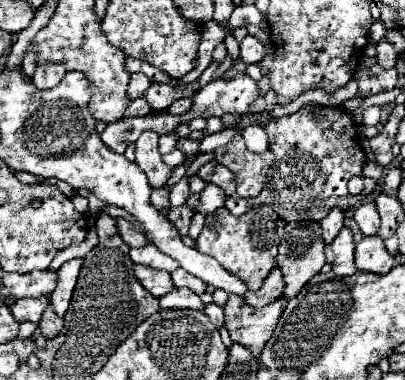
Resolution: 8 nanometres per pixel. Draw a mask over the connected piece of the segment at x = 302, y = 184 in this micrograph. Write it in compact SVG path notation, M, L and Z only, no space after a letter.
M314 105L302 107L294 115L286 117L274 117L264 129L270 139L270 149L276 155L274 165L270 167L268 181L262 189L262 193L256 199L248 199L246 203L234 203L236 197L236 183L234 175L228 171L228 167L208 161L200 167L198 175L206 183L214 183L224 189L226 193L226 207L234 213L234 209L248 209L252 205L272 205L274 211L284 221L304 221L304 219L324 219L332 207L340 207L342 211L356 207L364 195L370 195L376 189L374 179L364 181L364 191L360 195L348 193L348 179L354 175L362 175L362 165L366 163L366 155L358 141L358 131L354 125L354 119L342 109L342 107L324 107L324 115L332 115L332 125L328 129L322 129L322 123L318 123L312 115Z

